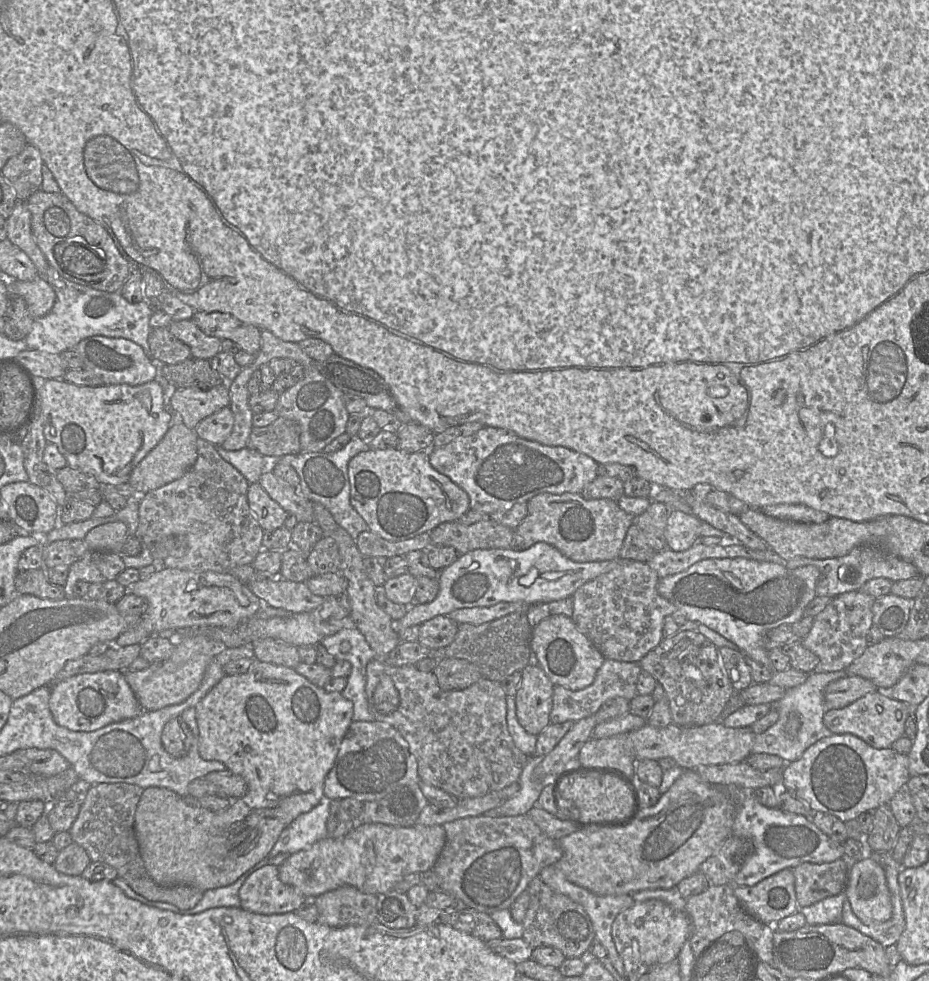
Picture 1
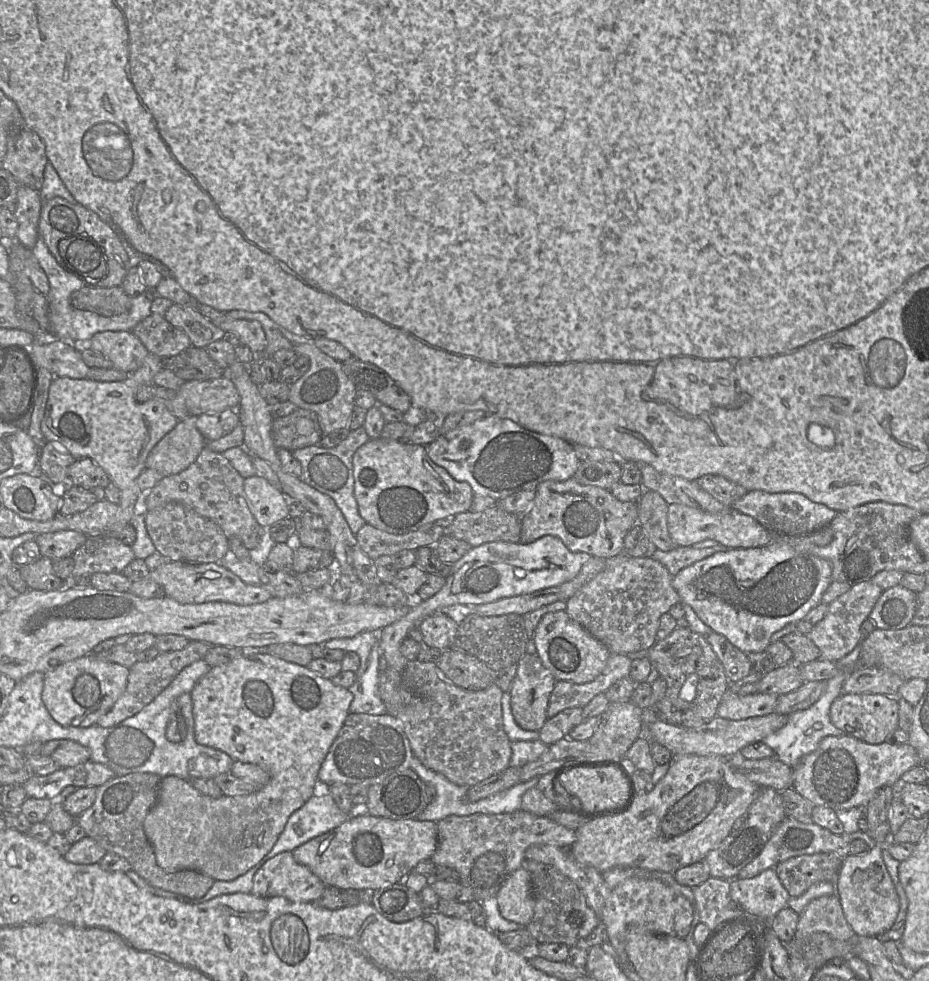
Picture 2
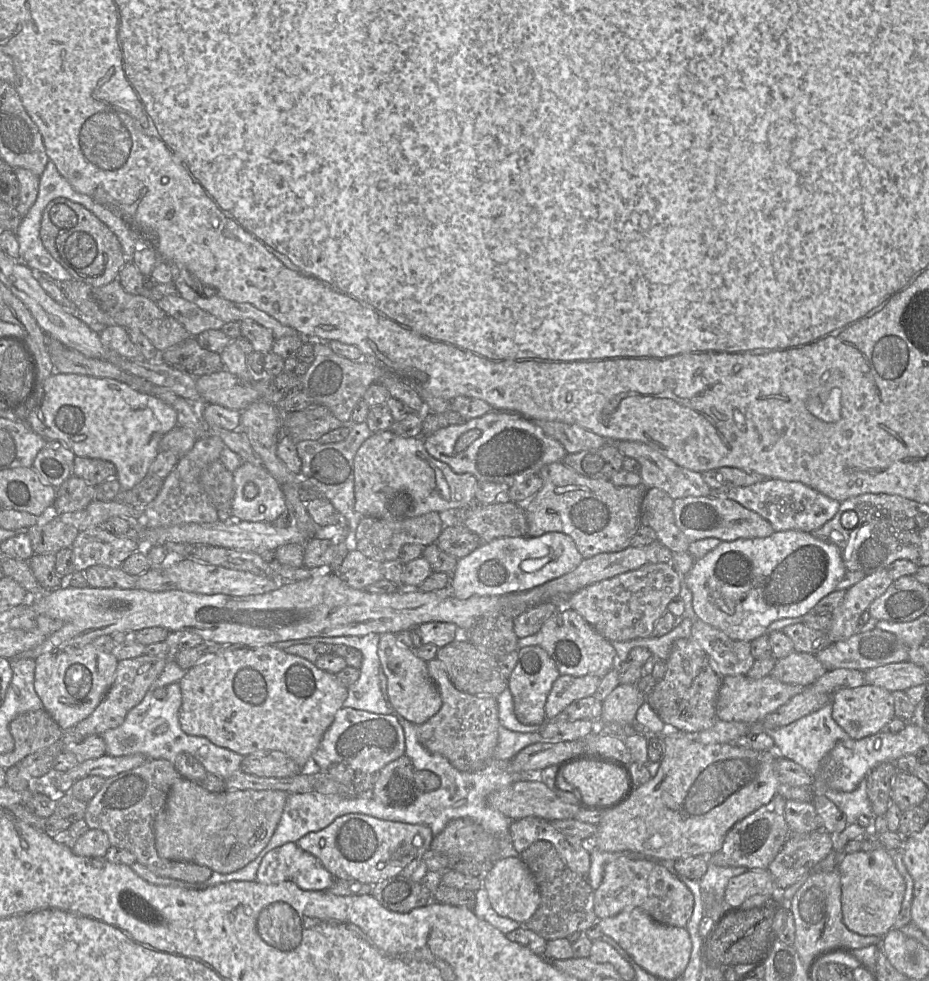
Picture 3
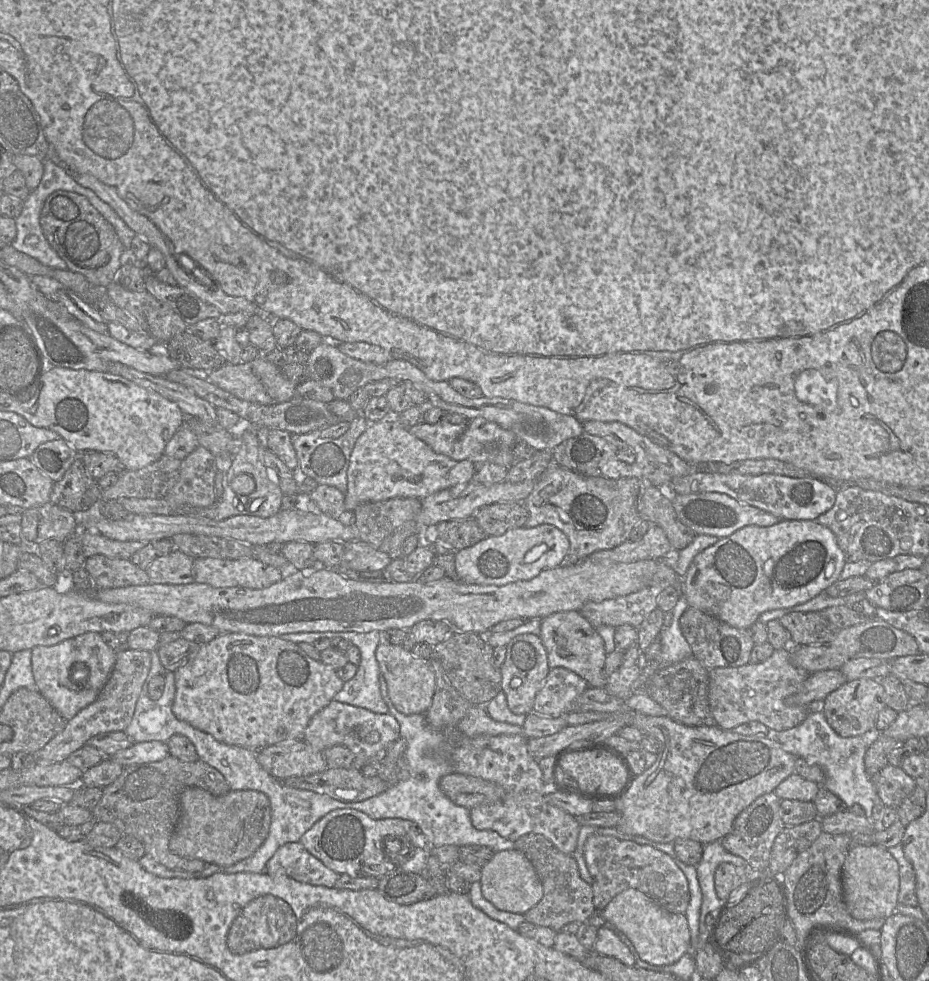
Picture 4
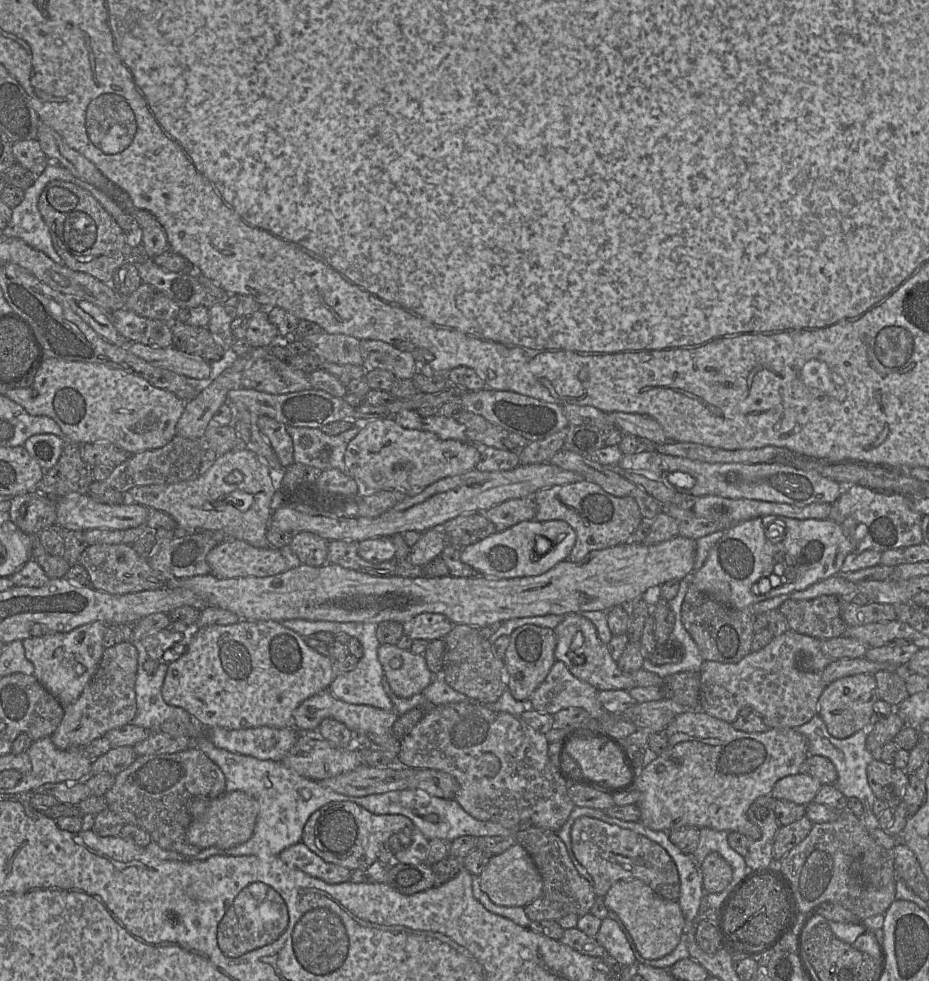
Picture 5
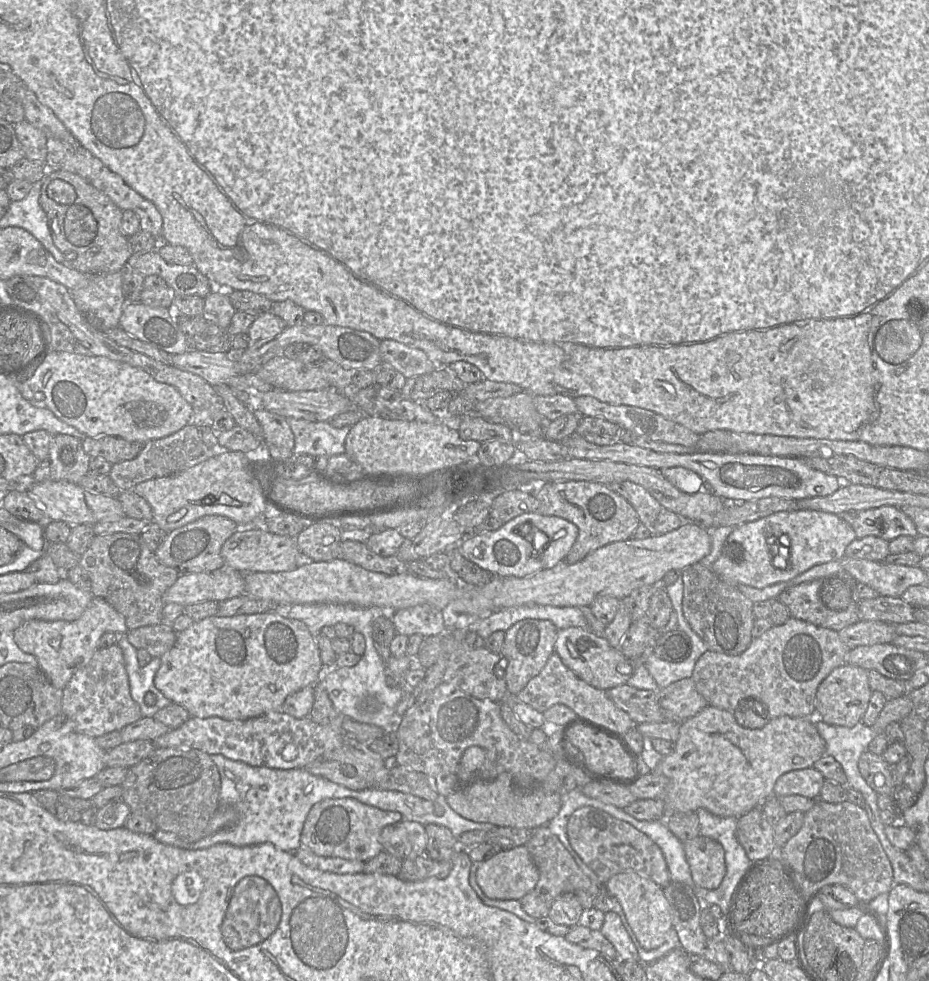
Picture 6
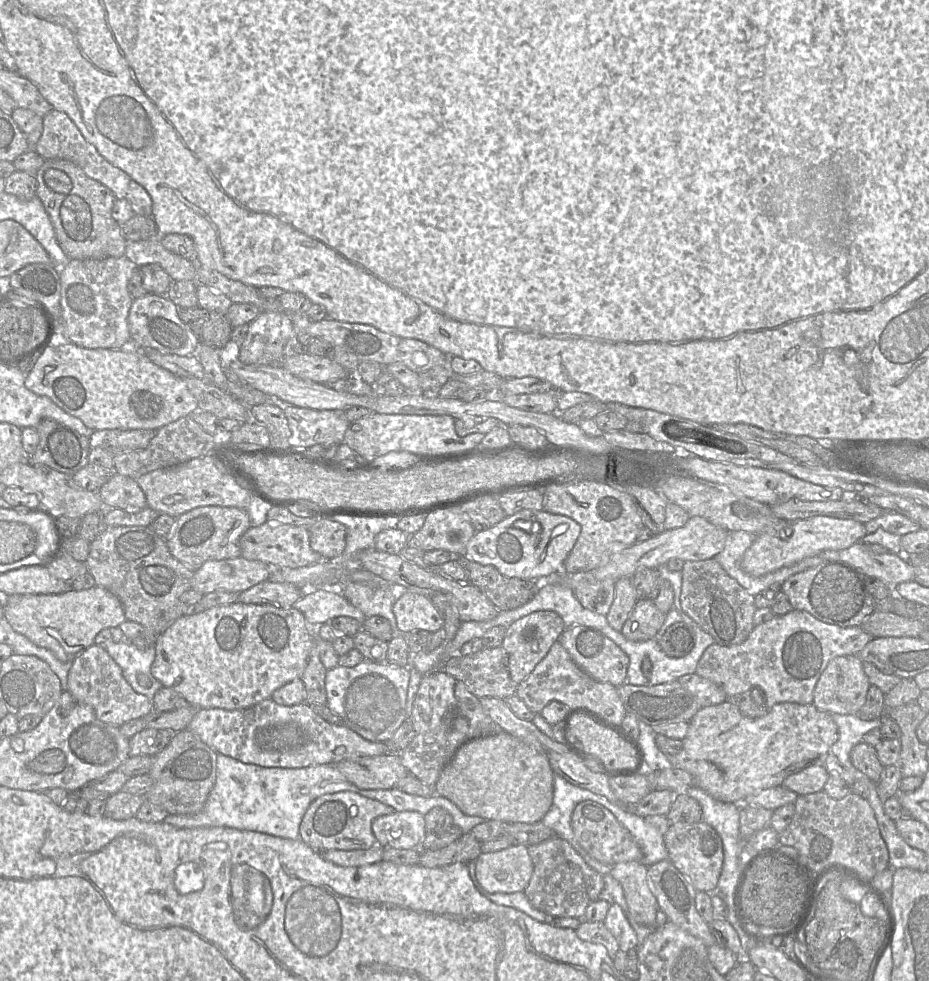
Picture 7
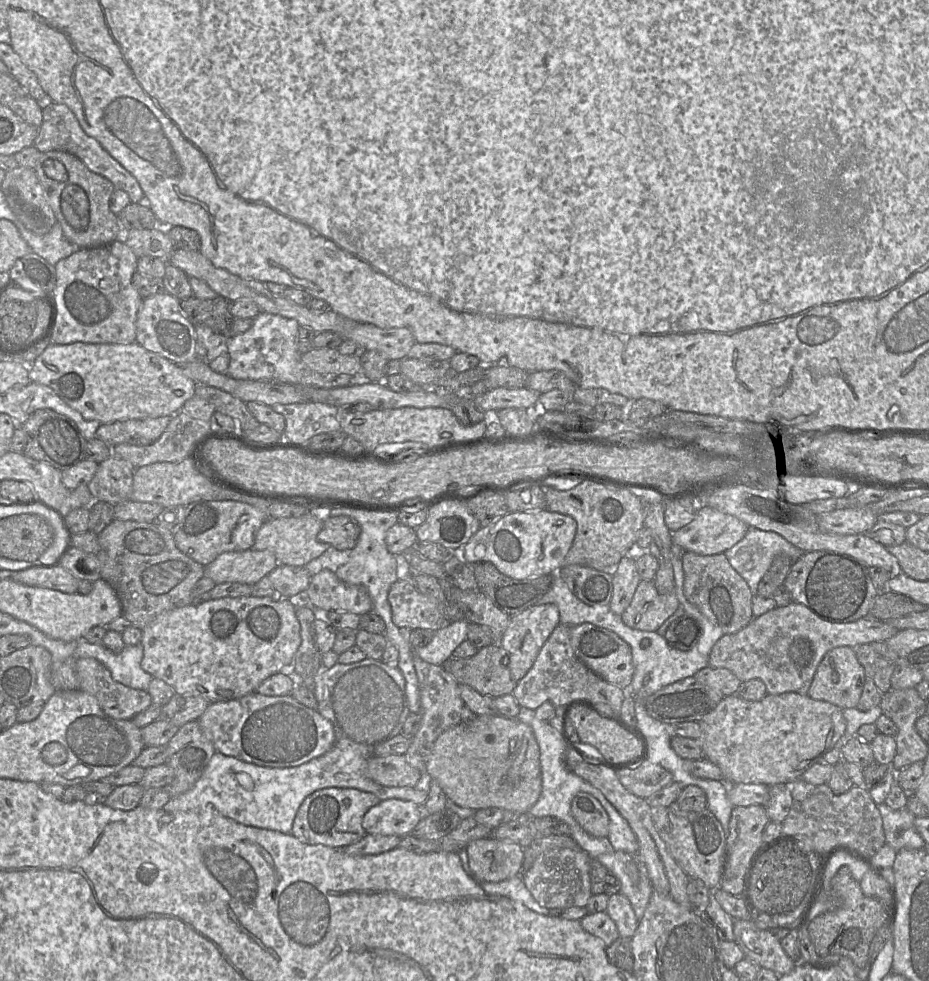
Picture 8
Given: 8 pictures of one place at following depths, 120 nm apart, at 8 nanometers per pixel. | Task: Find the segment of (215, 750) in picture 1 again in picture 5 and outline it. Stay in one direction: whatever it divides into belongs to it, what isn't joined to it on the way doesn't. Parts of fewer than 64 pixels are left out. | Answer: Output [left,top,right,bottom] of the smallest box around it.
[161,620,336,850]

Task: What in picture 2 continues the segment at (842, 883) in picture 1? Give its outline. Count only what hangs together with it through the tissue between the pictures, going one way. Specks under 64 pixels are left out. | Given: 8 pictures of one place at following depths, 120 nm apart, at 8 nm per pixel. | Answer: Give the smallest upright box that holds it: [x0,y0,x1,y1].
[773,852,843,897]

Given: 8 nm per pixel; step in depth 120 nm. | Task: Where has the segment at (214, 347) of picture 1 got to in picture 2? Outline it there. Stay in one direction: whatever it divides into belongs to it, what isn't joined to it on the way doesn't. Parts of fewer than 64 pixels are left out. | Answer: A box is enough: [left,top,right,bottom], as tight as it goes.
[164,303,224,348]

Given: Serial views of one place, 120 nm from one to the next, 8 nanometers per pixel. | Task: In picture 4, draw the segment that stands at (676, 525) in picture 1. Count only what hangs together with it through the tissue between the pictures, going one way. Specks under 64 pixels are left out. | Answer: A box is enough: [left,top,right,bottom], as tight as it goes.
[670,493,780,538]

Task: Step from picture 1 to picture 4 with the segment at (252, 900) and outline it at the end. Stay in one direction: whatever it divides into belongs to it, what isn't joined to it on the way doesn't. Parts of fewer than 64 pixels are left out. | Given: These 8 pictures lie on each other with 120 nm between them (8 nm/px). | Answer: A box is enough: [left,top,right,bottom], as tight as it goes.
[264,842,341,888]

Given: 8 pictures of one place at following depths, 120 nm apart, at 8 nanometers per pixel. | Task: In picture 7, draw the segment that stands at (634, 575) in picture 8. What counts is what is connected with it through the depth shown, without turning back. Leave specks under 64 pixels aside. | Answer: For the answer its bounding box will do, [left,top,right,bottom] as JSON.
[606,577,637,632]

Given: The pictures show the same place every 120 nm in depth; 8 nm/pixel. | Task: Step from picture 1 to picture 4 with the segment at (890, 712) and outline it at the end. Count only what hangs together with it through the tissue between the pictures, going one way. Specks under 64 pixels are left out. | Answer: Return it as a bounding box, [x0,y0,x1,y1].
[821,678,886,737]

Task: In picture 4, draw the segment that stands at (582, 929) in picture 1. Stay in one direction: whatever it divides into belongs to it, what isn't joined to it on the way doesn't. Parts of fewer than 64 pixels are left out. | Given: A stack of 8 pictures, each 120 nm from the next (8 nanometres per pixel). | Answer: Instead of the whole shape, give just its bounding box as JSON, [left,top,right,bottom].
[514,833,595,932]

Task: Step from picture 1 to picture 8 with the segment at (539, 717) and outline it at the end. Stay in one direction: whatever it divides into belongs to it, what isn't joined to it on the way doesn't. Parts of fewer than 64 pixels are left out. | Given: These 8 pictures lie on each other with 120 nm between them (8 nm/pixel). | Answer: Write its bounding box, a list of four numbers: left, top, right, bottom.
[498,604,560,682]

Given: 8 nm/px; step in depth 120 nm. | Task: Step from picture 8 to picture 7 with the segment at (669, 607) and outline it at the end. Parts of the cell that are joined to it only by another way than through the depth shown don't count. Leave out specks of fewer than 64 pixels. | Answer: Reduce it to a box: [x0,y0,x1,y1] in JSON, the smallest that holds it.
[622,598,666,642]

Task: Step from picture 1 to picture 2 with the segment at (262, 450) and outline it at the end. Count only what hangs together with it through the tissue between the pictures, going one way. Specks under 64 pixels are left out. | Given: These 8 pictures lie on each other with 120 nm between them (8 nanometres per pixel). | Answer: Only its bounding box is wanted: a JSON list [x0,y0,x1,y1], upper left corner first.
[271,408,323,451]

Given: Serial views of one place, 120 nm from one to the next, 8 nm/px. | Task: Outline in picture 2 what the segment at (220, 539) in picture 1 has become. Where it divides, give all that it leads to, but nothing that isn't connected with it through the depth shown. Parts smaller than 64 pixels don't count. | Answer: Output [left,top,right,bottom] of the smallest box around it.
[143,447,266,552]

